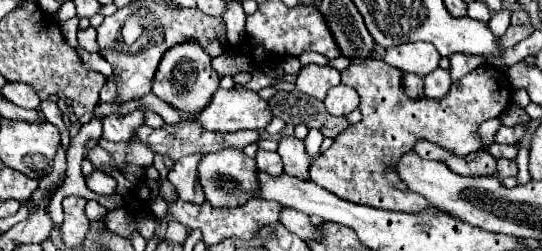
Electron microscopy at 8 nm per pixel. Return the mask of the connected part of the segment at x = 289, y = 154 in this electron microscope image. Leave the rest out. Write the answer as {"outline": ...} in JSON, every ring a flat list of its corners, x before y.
{"outline":[[294,136,290,138,280,138,280,146,278,146,278,154,282,156,284,162,284,172,292,174,300,180,308,180,308,168,310,168,310,156,306,152,304,140,298,140]]}

